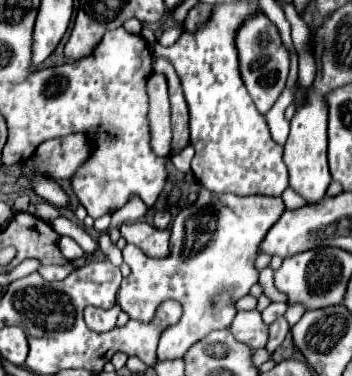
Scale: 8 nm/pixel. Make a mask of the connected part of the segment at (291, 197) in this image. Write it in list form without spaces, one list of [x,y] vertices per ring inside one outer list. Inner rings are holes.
[[[288,187],[282,194],[286,209],[296,209],[306,204],[306,201],[298,195],[291,187]]]

